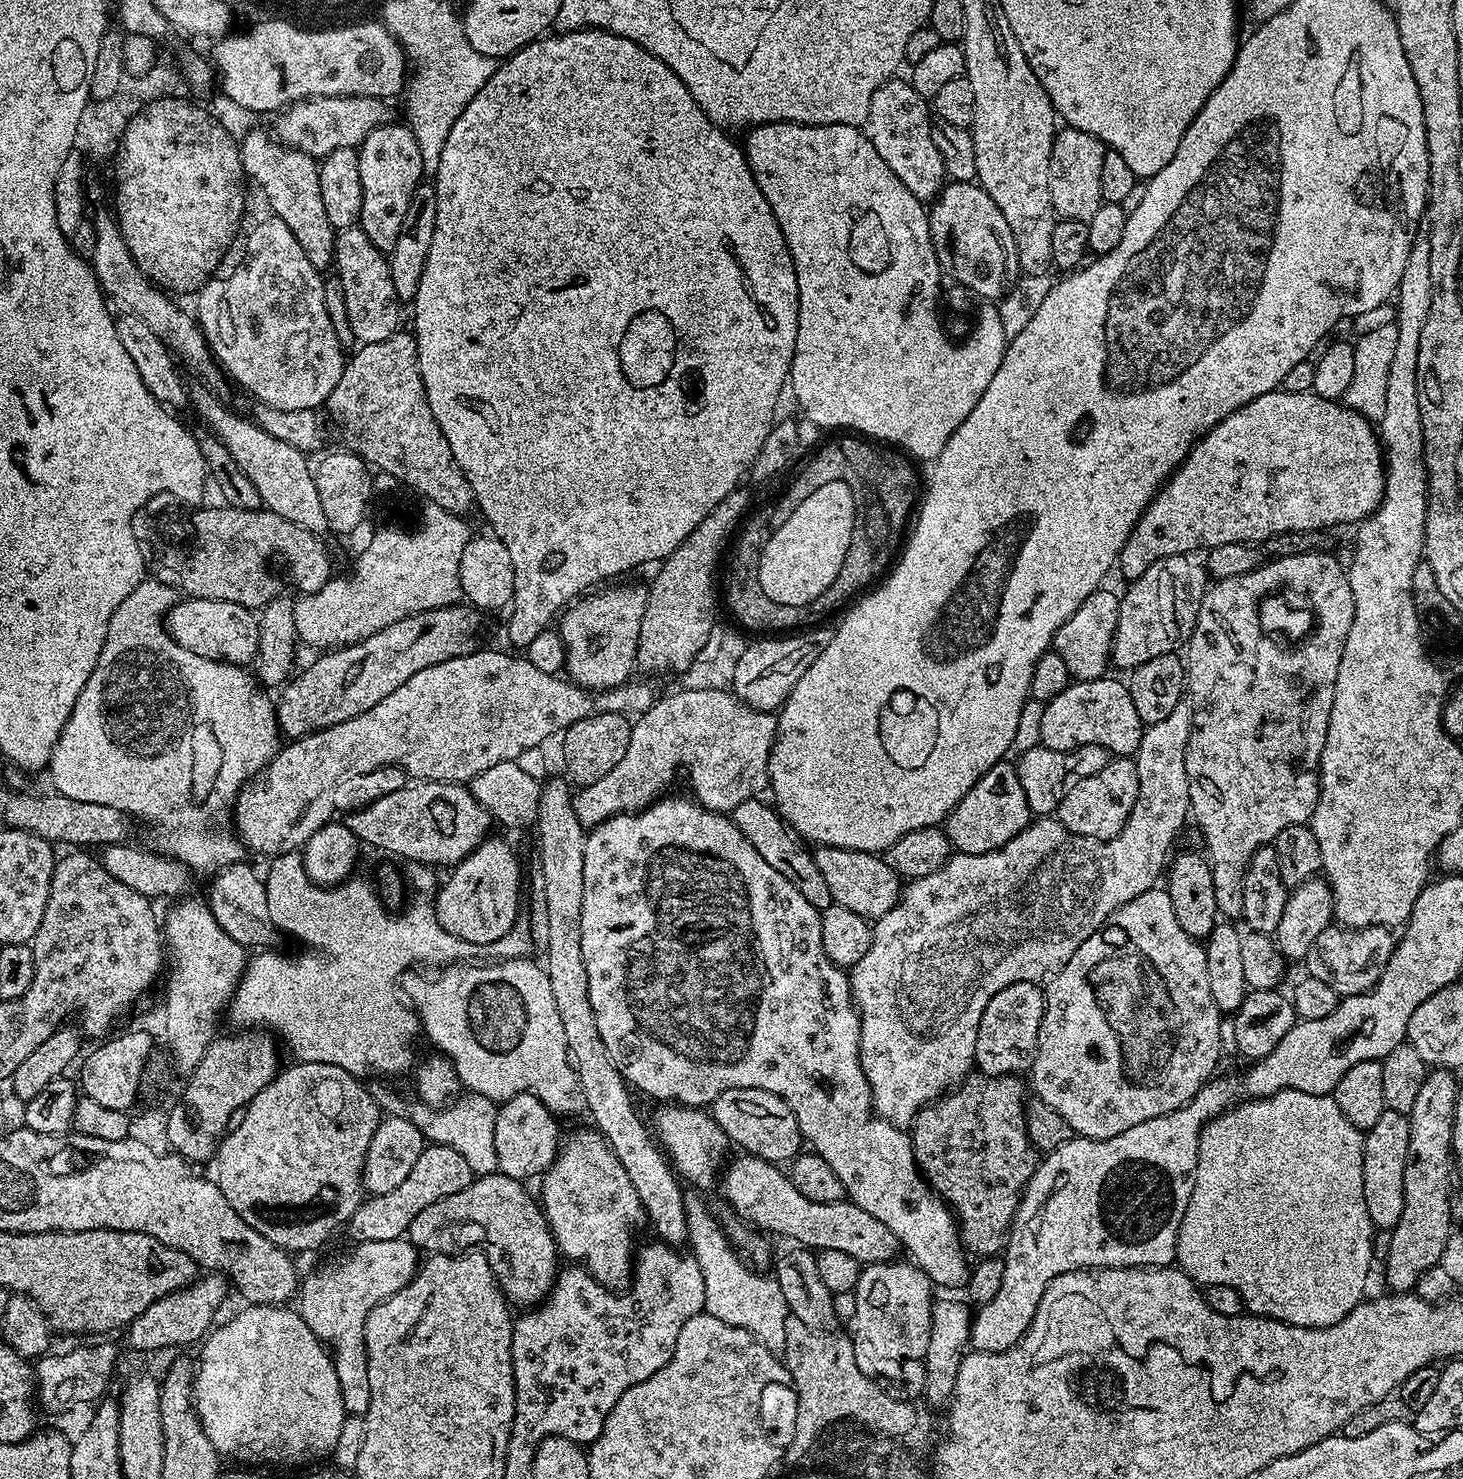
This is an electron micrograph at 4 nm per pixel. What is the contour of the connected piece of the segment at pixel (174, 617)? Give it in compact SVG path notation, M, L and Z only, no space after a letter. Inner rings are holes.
M181 599L168 612L166 627L172 641L182 650L190 650L190 654L198 654L202 658L223 660L226 664L251 665L259 650L257 613L251 608L238 606L238 602Z

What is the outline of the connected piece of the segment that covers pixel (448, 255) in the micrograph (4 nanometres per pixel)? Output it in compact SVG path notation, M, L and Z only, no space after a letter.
M585 28L552 35L533 40L525 48L518 49L513 56L507 57L497 67L490 82L486 82L486 86L482 86L482 90L478 90L474 98L470 98L458 122L454 122L450 138L446 138L446 146L442 149L442 162L438 162L438 174L434 178L438 218L434 222L434 238L430 241L426 270L422 270L422 282L418 282L418 294L414 301L416 353L430 410L442 434L446 434L450 450L462 474L470 482L475 507L480 507L481 514L492 527L489 528L491 535L505 544L513 562L514 590L510 603L512 618L508 622L508 640L516 650L527 649L528 644L534 642L534 638L538 638L538 634L551 625L548 623L552 618L554 620L561 610L567 609L581 594L595 589L599 580L620 576L631 568L642 567L643 564L655 565L674 554L674 550L678 550L682 542L686 542L694 526L698 526L698 522L702 522L702 518L706 518L710 510L714 510L714 506L718 506L718 502L726 498L726 494L741 487L743 480L740 479L749 475L754 458L758 458L758 450L762 450L762 442L766 442L777 419L776 403L780 400L780 391L783 388L785 391L789 383L794 342L798 338L798 278L792 255L770 210L770 202L766 202L762 190L758 190L758 182L748 169L748 158L743 147L739 143L735 144L727 136L729 133L721 125L715 124L698 106L698 102L694 102L690 90L686 90L686 86L678 78L678 74L670 70L670 66L666 66L642 46L630 42L630 38L622 38L613 32L604 31L603 28Z

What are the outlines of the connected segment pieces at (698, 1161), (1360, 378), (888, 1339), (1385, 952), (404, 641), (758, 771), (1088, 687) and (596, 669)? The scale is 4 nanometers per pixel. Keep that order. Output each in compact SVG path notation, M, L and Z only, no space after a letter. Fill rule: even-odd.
M660 1106L656 1112L654 1136L666 1153L673 1169L692 1184L708 1184L720 1168L720 1155L730 1148L724 1131L707 1111L687 1106Z
M1391 303L1374 306L1366 314L1351 317L1350 325L1358 335L1364 336L1354 344L1354 378L1342 398L1343 403L1361 416L1378 422L1386 414L1386 377L1390 371L1390 361L1394 359L1394 349L1398 342L1395 321L1396 310Z
M885 1262L870 1264L861 1271L855 1286L857 1304L850 1319L852 1332L850 1339L854 1346L854 1358L863 1372L871 1373L875 1360L923 1360L926 1346L930 1346L930 1326L932 1325L932 1305L934 1303L934 1285L932 1279L915 1263Z
M1330 926L1314 938L1306 957L1307 975L1326 982L1340 997L1358 996L1370 992L1379 984L1389 960L1396 949L1397 941L1392 938L1387 927L1379 928L1346 928Z
M459 602L415 613L364 640L317 655L320 657L300 677L289 679L279 689L280 700L278 696L275 706L281 733L289 741L294 741L320 728L346 722L346 718L366 714L370 706L378 706L382 698L398 690L398 686L402 686L406 678L418 674L418 670L477 651L476 631L480 628L482 616L476 608L463 606Z
M681 687L661 700L659 697L652 707L635 717L630 746L626 746L622 762L618 762L610 774L598 778L598 782L585 784L575 793L576 817L585 826L595 826L612 816L635 814L661 795L659 792L679 774L680 768L688 771L688 784L692 787L695 803L709 812L732 814L739 803L769 791L768 759L775 740L776 716L773 713L757 712L725 689L690 690Z
M1108 679L1078 680L1069 683L1053 700L1044 704L1040 735L1043 747L1069 753L1082 746L1097 744L1107 748L1113 757L1135 757L1140 749L1146 725L1138 718L1138 710L1134 710L1127 683L1123 679Z
M636 584L600 591L577 599L558 620L567 675L573 684L587 690L617 688L631 677L628 675L636 668L638 630L642 626L648 597L647 587L639 588Z

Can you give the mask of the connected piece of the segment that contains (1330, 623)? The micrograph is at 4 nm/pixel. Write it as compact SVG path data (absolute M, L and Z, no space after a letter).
M1326 553L1298 554L1296 557L1272 558L1252 573L1216 580L1205 591L1196 625L1186 645L1186 692L1192 705L1192 729L1184 751L1186 778L1190 786L1191 819L1196 819L1204 844L1208 847L1207 859L1212 865L1214 878L1214 902L1221 917L1236 922L1244 914L1244 873L1248 863L1259 848L1271 845L1282 830L1291 824L1308 824L1320 793L1320 755L1326 746L1326 730L1330 722L1330 710L1334 702L1334 682L1338 678L1338 662L1342 662L1342 650L1346 646L1346 634L1350 634L1350 622L1354 622L1354 594L1350 590L1345 565Z

